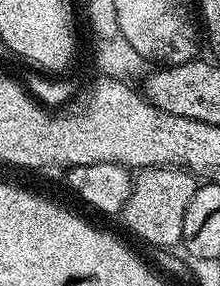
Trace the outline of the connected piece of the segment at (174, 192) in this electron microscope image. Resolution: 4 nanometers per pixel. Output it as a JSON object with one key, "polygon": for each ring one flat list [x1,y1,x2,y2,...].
{"polygon":[[140,168,131,181,131,193,125,202,121,219,139,240,155,248,171,250,183,238,185,210,197,187,196,177,186,168]]}

